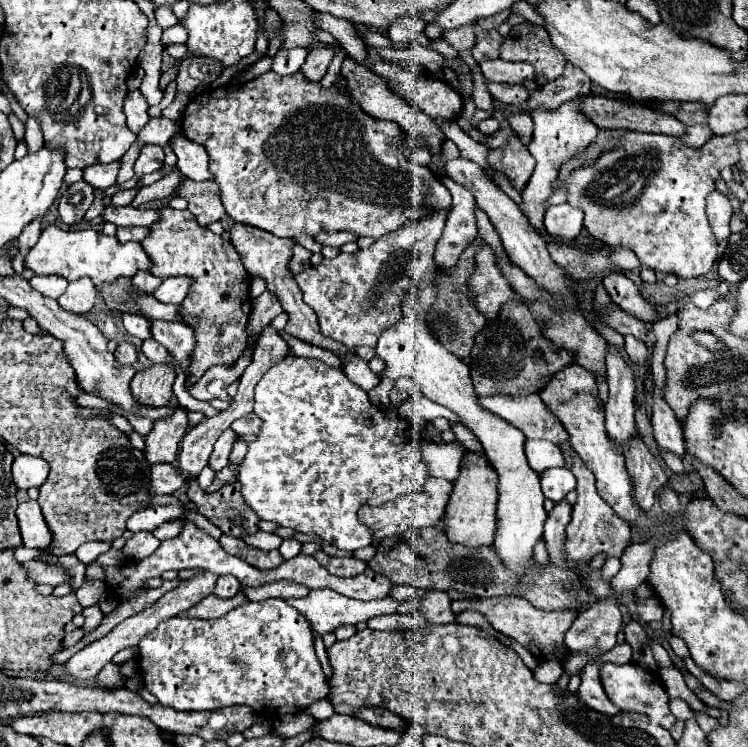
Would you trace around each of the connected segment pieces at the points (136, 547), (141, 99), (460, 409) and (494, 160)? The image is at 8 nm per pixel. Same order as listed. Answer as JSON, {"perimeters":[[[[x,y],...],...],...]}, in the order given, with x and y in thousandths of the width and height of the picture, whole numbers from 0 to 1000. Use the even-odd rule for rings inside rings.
{"perimeters":[[[[187,711],[180,714],[176,720],[168,724],[163,739],[172,748],[191,748],[202,743],[214,730],[214,724],[209,722],[203,712]]],[[[171,122],[171,127],[166,130],[166,154],[174,175],[184,178],[198,165],[201,157],[195,146],[198,146],[195,130],[187,122]]],[[[572,373],[559,382],[559,392],[548,398],[540,406],[537,424],[527,438],[516,440],[503,462],[503,475],[516,486],[516,494],[511,497],[511,510],[505,518],[492,523],[492,531],[503,545],[519,545],[519,526],[524,521],[524,513],[535,505],[553,507],[559,526],[570,534],[607,550],[620,572],[626,572],[636,588],[644,593],[650,614],[666,633],[666,684],[663,684],[663,722],[660,732],[666,735],[671,751],[693,767],[695,759],[714,743],[714,730],[727,714],[727,697],[730,684],[725,679],[727,663],[722,655],[722,636],[709,628],[701,609],[701,593],[703,585],[695,580],[695,574],[684,572],[679,564],[668,561],[666,556],[658,556],[655,550],[647,550],[642,539],[636,539],[628,494],[623,486],[618,486],[612,478],[599,473],[588,456],[572,443],[572,435],[567,432],[570,419],[578,411],[578,403],[583,400],[583,379],[580,373]]],[[[687,181],[687,183],[682,183],[682,189],[674,197],[655,199],[652,221],[658,226],[671,229],[682,240],[687,253],[695,256],[706,245],[717,216],[706,205],[706,199],[695,191],[695,186]]]]}

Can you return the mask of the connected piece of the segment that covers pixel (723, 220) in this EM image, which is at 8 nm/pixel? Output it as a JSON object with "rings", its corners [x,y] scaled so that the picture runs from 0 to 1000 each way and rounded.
{"rings":[[[955,256],[955,258],[947,261],[947,266],[944,266],[944,288],[947,288],[949,304],[952,304],[955,315],[957,315],[957,320],[960,323],[973,320],[973,315],[976,315],[973,299],[976,299],[976,290],[979,290],[979,274],[965,258]]]}

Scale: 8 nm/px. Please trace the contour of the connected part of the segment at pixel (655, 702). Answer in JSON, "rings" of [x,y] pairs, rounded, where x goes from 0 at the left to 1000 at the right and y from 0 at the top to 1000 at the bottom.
{"rings":[[[807,888],[802,893],[802,912],[805,920],[813,930],[813,936],[829,946],[832,952],[850,952],[866,957],[872,965],[882,968],[888,976],[896,976],[904,965],[904,960],[893,949],[893,930],[882,914],[882,906],[877,901],[869,901],[850,888],[837,888],[837,890],[821,890],[821,888]]]}

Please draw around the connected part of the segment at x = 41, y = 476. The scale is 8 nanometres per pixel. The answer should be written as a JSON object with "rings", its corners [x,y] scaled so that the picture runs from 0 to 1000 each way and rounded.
{"rings":[[[24,609],[16,620],[16,639],[24,655],[37,657],[40,652],[53,652],[64,639],[64,620],[53,612]]]}

